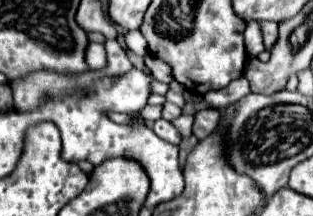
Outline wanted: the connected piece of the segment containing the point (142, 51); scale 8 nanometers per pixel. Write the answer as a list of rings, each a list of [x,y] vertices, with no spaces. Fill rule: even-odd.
[[[136,29],[136,31],[128,31],[126,35],[124,35],[124,39],[126,39],[126,45],[128,45],[128,49],[130,51],[134,51],[136,55],[146,55],[146,39],[142,37],[142,33]]]

